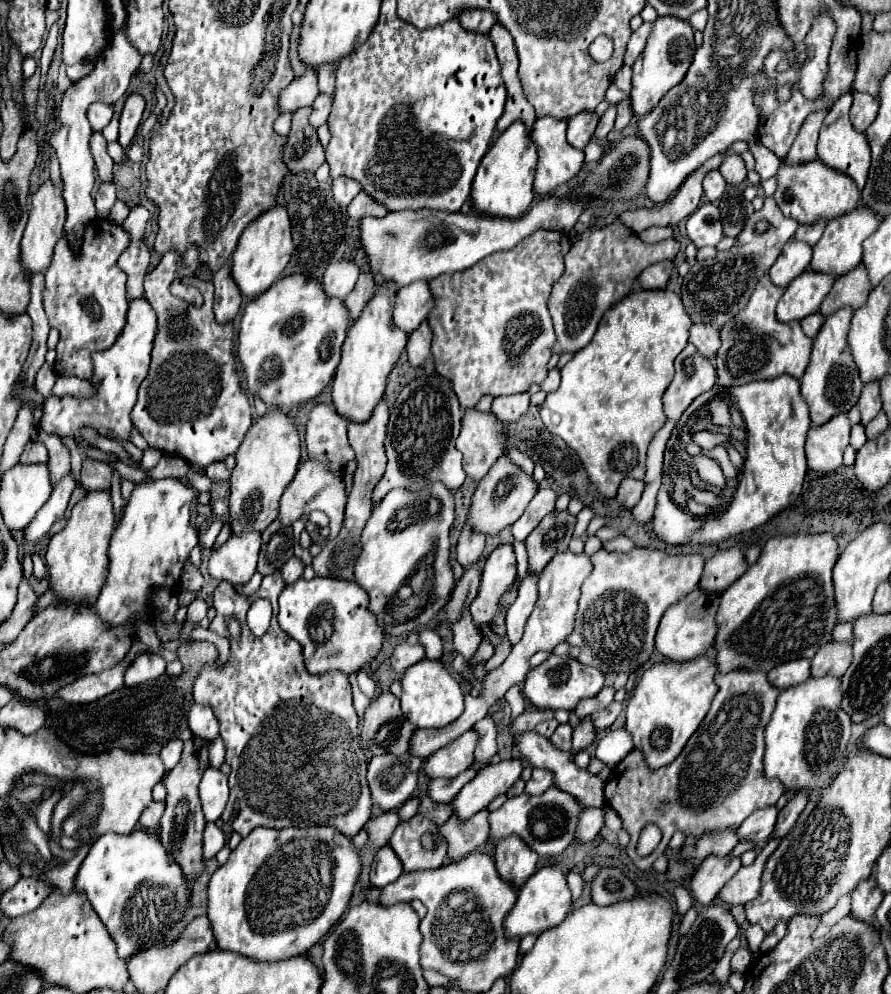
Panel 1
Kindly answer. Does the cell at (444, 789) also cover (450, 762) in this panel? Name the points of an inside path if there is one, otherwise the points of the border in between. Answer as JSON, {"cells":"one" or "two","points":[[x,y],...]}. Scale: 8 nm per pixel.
{"cells":"two","points":[[431,779],[455,779],[457,776],[459,776],[459,774],[461,774],[461,772],[467,770],[467,768],[473,767]]}

